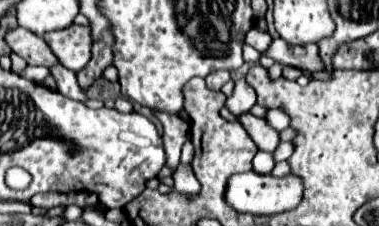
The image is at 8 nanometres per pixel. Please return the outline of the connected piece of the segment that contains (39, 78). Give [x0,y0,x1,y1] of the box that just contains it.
[23,66,49,82]

